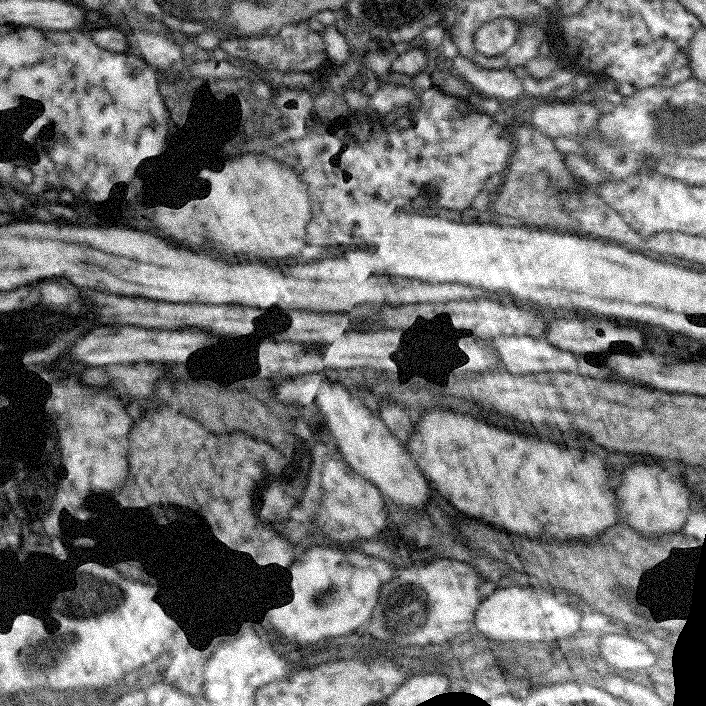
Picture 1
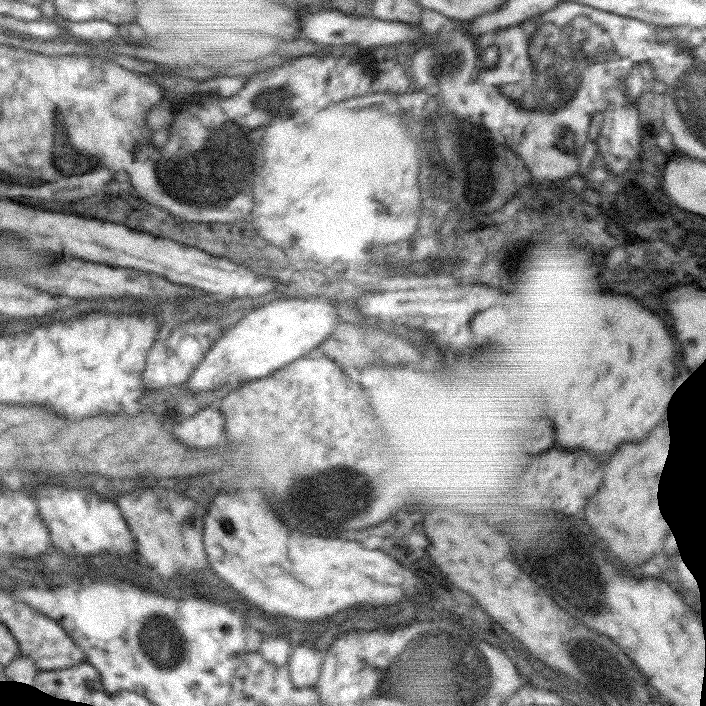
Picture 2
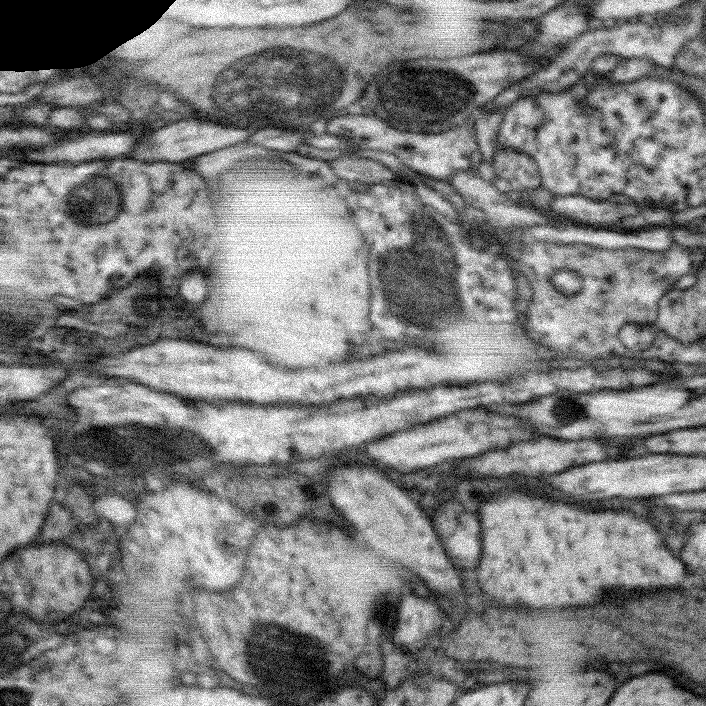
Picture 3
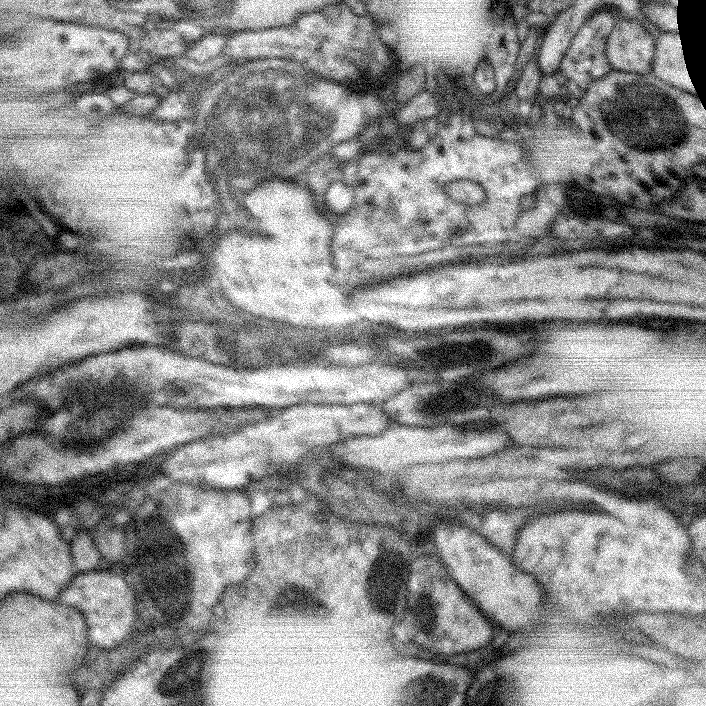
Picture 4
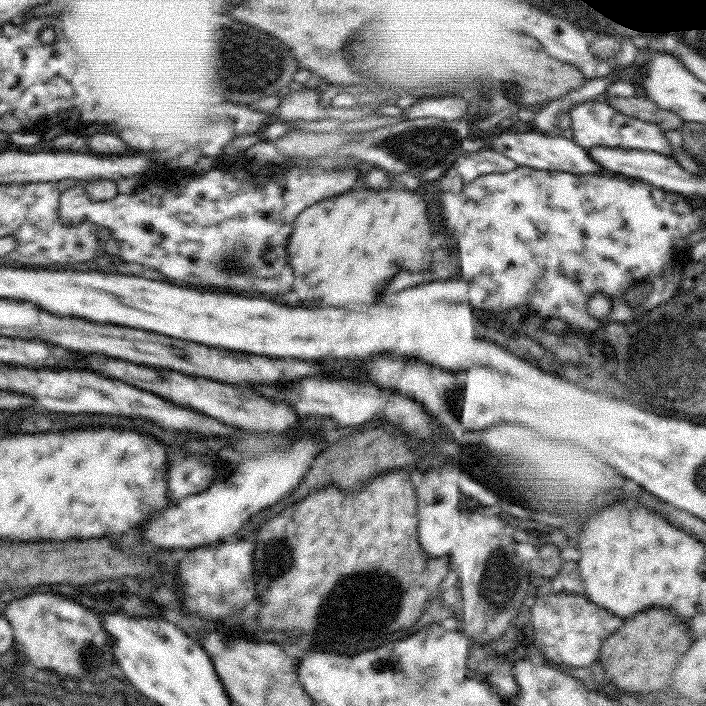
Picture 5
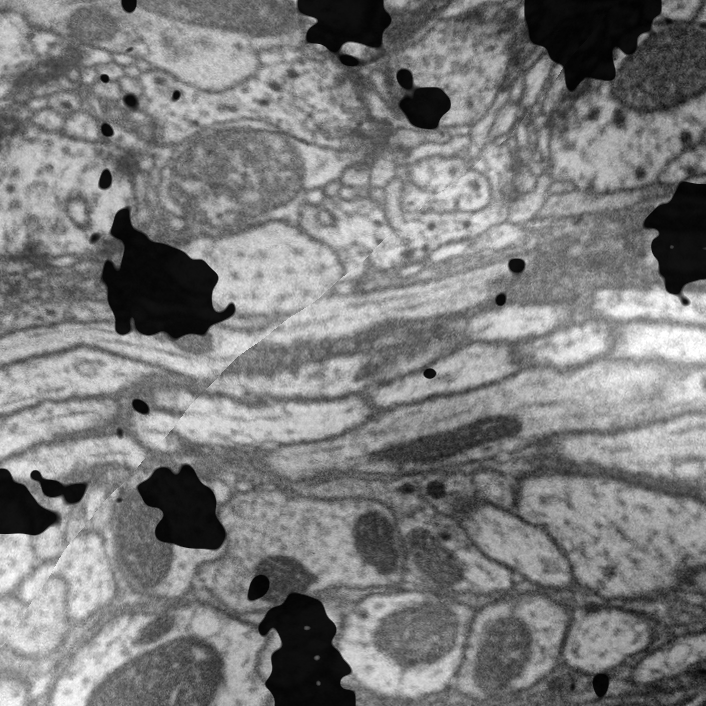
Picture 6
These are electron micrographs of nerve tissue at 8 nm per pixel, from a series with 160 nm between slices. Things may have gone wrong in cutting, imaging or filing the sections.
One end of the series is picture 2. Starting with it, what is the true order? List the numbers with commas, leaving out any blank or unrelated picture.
2, 3, 5, 1, 4, 6

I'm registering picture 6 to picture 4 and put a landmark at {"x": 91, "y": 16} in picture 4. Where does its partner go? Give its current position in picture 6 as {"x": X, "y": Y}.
{"x": 26, "y": 12}

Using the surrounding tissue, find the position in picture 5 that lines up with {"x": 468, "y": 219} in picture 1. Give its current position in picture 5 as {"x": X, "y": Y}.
{"x": 119, "y": 271}

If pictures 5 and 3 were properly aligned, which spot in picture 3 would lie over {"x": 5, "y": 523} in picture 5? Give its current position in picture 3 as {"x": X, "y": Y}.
{"x": 616, "y": 609}

